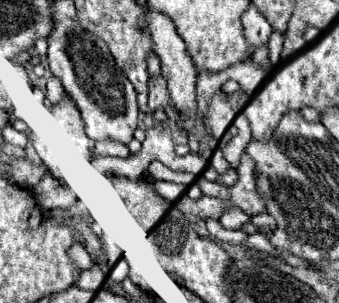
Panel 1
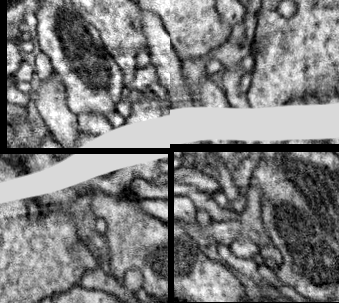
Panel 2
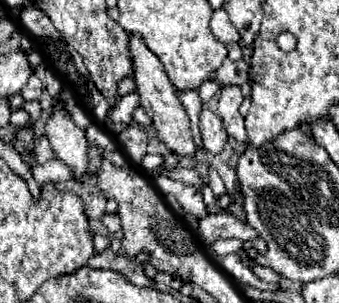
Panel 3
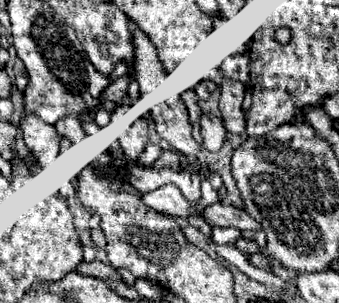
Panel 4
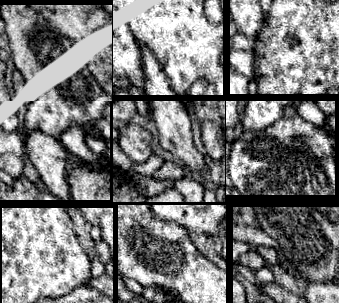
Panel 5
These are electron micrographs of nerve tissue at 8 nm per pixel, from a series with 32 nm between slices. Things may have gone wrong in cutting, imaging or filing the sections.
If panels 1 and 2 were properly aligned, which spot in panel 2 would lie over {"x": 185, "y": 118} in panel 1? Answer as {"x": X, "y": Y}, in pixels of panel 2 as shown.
{"x": 171, "y": 94}

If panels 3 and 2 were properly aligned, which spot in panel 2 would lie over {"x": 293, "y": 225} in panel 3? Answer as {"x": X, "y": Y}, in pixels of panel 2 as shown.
{"x": 309, "y": 239}

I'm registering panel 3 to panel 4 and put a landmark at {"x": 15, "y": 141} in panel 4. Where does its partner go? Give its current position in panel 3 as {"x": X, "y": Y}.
{"x": 41, "y": 149}

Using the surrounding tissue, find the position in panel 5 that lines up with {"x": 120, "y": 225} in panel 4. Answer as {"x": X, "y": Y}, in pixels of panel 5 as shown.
{"x": 127, "y": 234}

